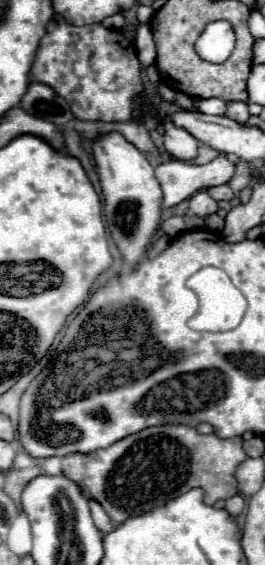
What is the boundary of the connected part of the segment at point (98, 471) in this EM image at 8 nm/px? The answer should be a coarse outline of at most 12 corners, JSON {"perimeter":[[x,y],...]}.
{"perimeter":[[143,429],[63,457],[111,521],[237,495],[241,437]]}

